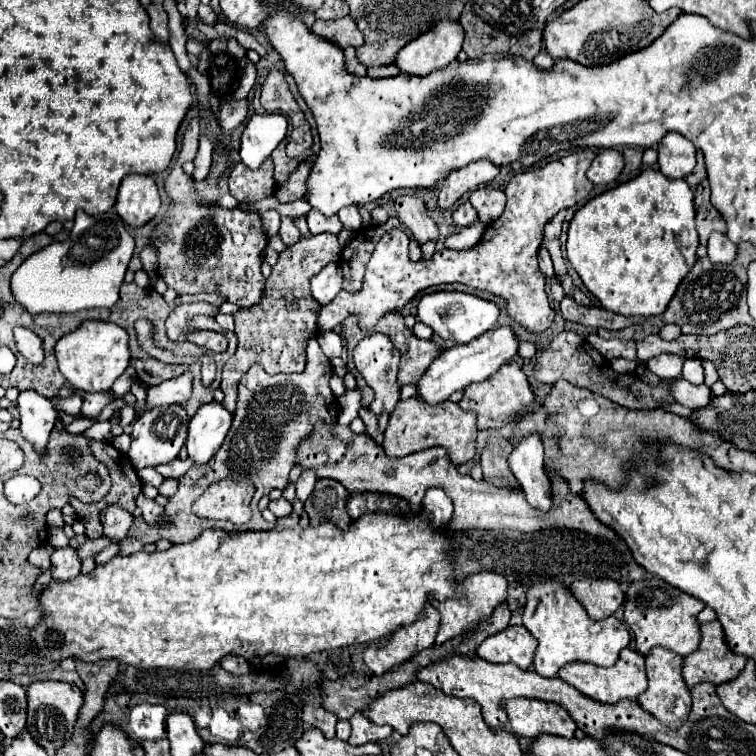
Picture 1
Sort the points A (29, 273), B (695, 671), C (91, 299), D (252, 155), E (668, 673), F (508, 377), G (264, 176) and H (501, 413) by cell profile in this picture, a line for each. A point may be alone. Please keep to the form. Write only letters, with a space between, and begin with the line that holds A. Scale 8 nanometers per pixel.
A C
B
D
E
F H
G

